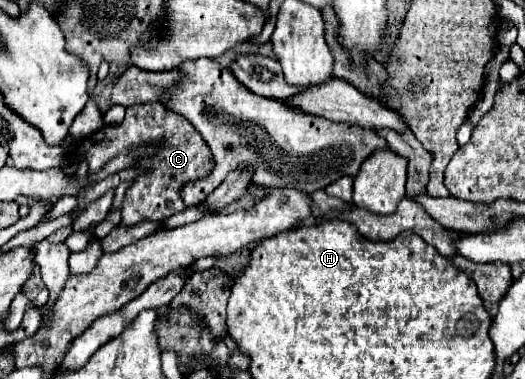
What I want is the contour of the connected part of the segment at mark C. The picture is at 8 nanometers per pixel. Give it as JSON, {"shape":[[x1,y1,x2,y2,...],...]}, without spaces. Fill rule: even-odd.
{"shape":[[162,102,134,104,126,108,124,122,118,126,104,126,96,136,82,138,72,144,66,152,68,162,86,162,88,174,98,174,110,160,120,152,138,152,146,146,154,146,154,154,142,154,136,158,132,168,144,168,146,172,136,176,128,186,122,204,122,224,136,226,144,220,164,220,176,212,186,210,182,200,182,188,190,182,206,178,214,170,214,156,208,150,208,144,196,132,196,128,180,114,168,112]]}

